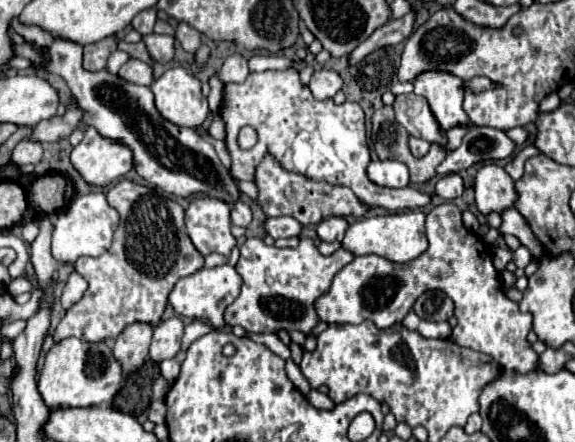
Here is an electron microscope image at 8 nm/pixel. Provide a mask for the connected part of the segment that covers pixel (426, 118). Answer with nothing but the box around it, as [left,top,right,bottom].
[393,93,447,145]

